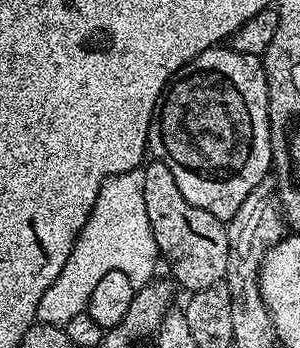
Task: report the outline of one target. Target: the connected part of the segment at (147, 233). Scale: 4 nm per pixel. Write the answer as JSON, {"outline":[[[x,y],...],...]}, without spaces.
{"outline":[[[142,171],[111,176],[98,190],[90,218],[86,218],[86,226],[82,226],[74,250],[70,250],[70,258],[66,258],[66,266],[62,266],[62,274],[58,274],[54,286],[42,294],[36,311],[37,321],[63,326],[70,318],[85,312],[94,286],[98,286],[98,281],[110,274],[110,270],[122,270],[137,286],[149,283],[157,275],[156,260],[158,264],[154,230],[150,230],[146,198],[142,194]]]}

